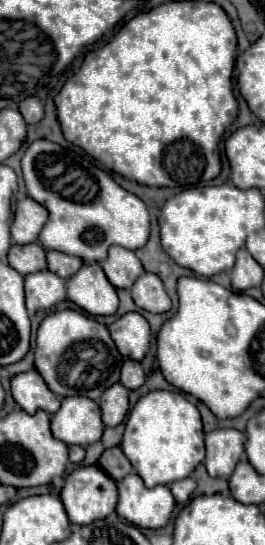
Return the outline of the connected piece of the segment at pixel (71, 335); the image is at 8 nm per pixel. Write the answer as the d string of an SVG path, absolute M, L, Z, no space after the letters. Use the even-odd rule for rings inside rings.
M66 309L66 311L56 311L56 313L50 313L44 317L44 321L40 323L38 327L38 333L36 333L36 371L42 375L42 379L46 381L46 385L60 397L70 397L70 395L84 395L88 399L94 399L98 401L100 395L118 381L118 363L120 363L120 355L114 347L114 341L110 339L110 333L108 329L98 323L96 319L80 313L80 311L72 311L72 309ZM84 341L90 341L90 343L100 343L102 351L104 351L104 359L100 363L112 363L112 365L106 365L100 369L94 367L96 361L88 363L88 367L80 373L76 369L76 347L82 345Z

